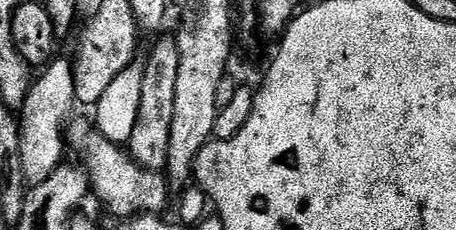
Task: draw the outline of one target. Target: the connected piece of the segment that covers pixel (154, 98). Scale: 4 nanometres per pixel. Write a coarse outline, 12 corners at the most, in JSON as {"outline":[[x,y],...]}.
{"outline":[[174,36],[145,57],[140,110],[127,144],[146,170],[167,166],[177,68]]}

